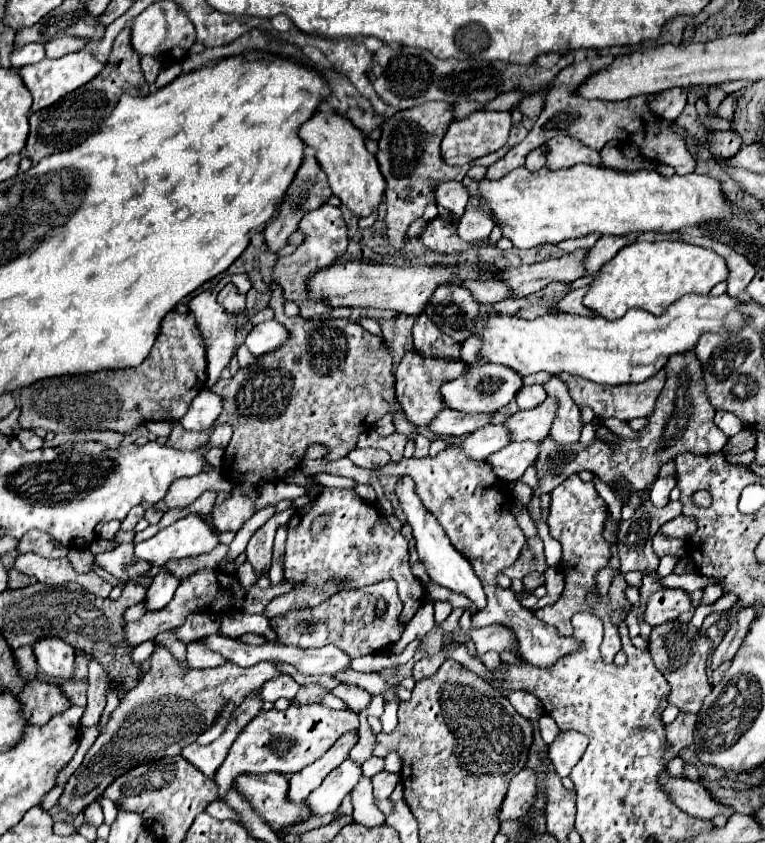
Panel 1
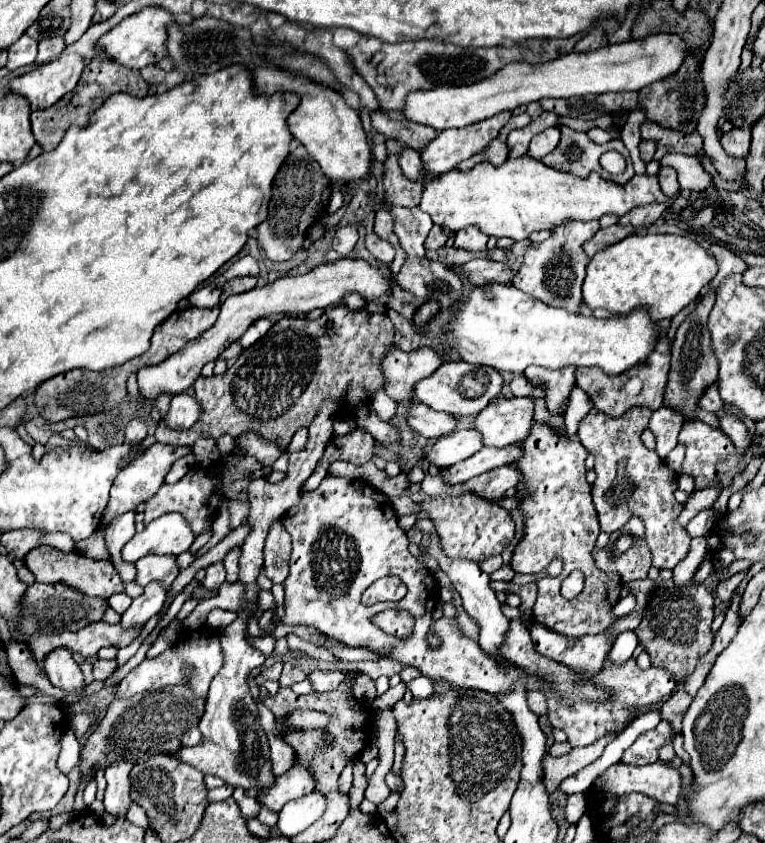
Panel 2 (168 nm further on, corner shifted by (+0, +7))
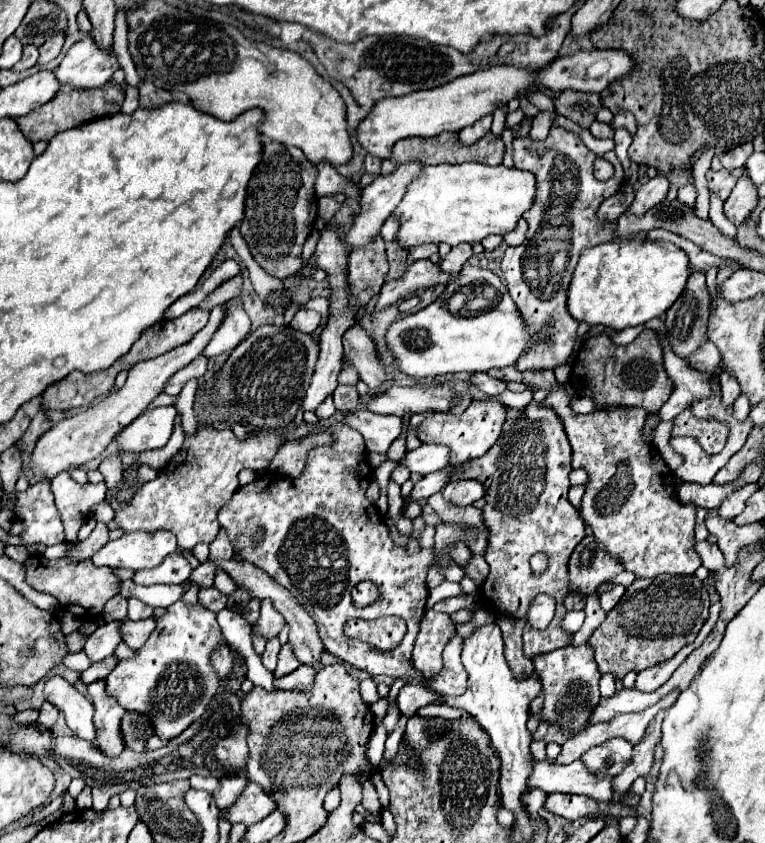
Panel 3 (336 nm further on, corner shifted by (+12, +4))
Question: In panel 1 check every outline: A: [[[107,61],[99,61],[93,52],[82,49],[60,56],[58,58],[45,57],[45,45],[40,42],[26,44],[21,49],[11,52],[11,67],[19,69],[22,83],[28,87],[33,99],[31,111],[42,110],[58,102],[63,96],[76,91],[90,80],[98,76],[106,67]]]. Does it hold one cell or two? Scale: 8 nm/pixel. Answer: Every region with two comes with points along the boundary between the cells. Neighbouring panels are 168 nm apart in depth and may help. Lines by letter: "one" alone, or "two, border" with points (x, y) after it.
A: two, border (45, 57), (35, 63), (27, 63), (18, 68)

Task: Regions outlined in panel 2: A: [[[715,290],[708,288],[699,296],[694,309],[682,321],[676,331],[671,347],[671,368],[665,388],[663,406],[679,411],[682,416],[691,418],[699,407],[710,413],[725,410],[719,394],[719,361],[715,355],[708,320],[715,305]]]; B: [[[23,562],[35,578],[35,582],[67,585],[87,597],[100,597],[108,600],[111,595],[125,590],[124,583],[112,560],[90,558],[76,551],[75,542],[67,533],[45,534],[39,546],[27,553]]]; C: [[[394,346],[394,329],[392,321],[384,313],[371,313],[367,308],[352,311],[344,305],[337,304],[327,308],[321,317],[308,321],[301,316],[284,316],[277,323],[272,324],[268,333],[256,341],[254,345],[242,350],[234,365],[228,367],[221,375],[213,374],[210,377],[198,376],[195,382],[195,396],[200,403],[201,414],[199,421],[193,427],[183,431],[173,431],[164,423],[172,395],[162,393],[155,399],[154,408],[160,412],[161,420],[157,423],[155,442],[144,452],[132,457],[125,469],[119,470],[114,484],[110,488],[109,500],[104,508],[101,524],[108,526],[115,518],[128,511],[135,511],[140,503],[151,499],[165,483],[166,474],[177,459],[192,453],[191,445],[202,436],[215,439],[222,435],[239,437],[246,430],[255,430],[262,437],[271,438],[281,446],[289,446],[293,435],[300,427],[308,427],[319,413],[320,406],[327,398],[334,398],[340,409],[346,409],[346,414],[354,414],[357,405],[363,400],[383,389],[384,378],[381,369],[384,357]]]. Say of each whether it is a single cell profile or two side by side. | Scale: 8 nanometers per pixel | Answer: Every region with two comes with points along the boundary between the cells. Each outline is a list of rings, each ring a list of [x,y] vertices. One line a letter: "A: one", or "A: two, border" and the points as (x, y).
A: two, border (717, 379), (714, 379), (700, 393), (696, 402), (698, 406)
B: two, border (39, 546), (47, 545), (64, 551), (75, 550)
C: two, border (155, 442), (187, 445), (190, 447)

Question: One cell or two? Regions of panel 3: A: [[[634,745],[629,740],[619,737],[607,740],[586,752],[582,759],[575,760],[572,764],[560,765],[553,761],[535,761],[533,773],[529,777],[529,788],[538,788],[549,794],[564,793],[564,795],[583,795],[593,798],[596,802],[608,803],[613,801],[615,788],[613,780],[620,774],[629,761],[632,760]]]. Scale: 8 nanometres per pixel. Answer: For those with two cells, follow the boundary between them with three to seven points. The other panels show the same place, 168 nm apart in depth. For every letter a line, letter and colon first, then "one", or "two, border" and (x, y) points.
A: two, border (582, 759), (581, 761), (594, 774), (599, 776), (606, 774), (614, 777)

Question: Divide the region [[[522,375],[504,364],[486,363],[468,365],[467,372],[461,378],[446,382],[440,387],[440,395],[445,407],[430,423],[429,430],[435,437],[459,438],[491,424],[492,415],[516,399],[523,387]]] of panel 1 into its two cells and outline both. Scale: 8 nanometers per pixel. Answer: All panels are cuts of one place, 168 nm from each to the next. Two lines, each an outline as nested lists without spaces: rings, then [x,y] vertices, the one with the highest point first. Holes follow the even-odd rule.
[[[486,363],[468,365],[467,372],[461,378],[446,382],[440,387],[440,395],[445,407],[459,410],[465,414],[494,413],[516,399],[523,387],[522,375],[504,364]]]
[[[444,407],[430,423],[429,430],[435,437],[459,438],[491,424],[493,413],[465,414],[459,410]]]

